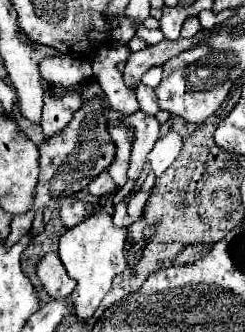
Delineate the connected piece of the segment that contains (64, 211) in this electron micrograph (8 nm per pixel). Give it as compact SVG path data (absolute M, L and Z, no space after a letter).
M74 201L72 205L66 203L60 209L60 219L66 227L76 227L76 223L86 221L90 215L92 215L92 207L88 203L82 203L82 201Z

